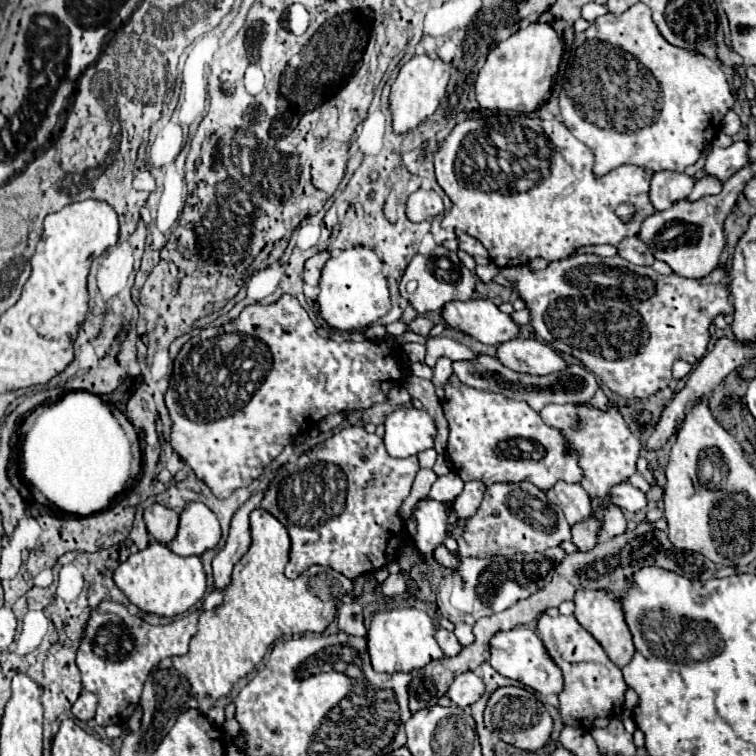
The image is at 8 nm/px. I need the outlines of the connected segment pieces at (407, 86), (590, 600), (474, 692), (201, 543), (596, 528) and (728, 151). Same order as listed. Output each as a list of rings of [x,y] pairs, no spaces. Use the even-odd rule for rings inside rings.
[[[414,56],[410,58],[398,72],[398,78],[394,80],[390,88],[390,114],[392,114],[392,128],[396,134],[404,134],[412,128],[416,128],[424,118],[432,116],[438,108],[440,100],[446,94],[446,86],[450,80],[450,64],[428,58],[428,56]]]
[[[578,590],[576,592],[576,598],[574,598],[574,604],[576,604],[576,620],[580,622],[582,628],[586,628],[598,642],[600,646],[604,648],[604,652],[608,654],[608,658],[618,666],[626,666],[632,656],[634,656],[634,644],[632,644],[632,636],[630,636],[630,630],[624,622],[624,612],[622,612],[622,602],[618,598],[610,598],[604,590]]]
[[[464,672],[456,676],[454,682],[450,684],[448,698],[460,708],[468,708],[482,696],[482,692],[484,692],[484,680],[474,672]]]
[[[190,502],[180,514],[178,534],[168,548],[178,556],[200,556],[216,548],[220,536],[220,522],[214,512],[202,502]]]
[[[592,512],[590,518],[580,520],[578,524],[572,526],[572,542],[578,546],[578,550],[586,552],[586,550],[590,550],[590,548],[594,548],[598,544],[600,530],[602,530],[602,522]]]
[[[734,142],[730,148],[710,146],[710,154],[706,160],[706,172],[726,182],[734,172],[748,164],[748,142]]]

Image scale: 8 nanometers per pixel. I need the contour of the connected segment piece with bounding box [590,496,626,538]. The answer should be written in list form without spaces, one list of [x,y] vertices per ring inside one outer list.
[[[590,496],[590,502],[594,508],[604,508],[606,516],[604,516],[604,532],[606,536],[618,536],[618,534],[624,534],[626,532],[626,518],[624,518],[624,512],[622,508],[614,506],[614,504],[602,504],[602,500],[594,500]]]

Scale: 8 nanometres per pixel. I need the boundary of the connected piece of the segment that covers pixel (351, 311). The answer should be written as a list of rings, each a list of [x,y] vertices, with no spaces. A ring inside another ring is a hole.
[[[350,248],[332,256],[322,270],[320,294],[316,300],[320,316],[334,330],[356,332],[374,324],[392,308],[388,282],[382,274],[382,260],[370,248]]]

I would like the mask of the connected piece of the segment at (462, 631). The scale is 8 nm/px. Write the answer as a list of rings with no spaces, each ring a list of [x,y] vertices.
[[[459,623],[455,625],[454,634],[456,634],[456,638],[458,638],[460,646],[468,646],[470,645],[470,642],[474,641],[472,626],[466,623]]]

